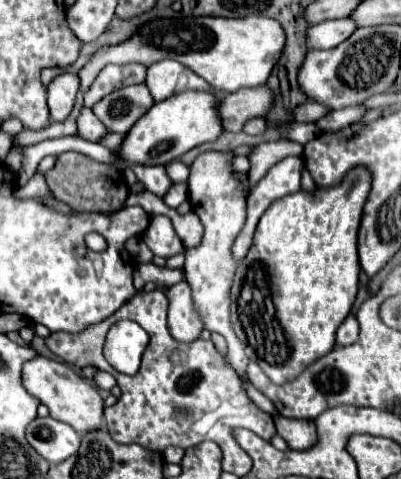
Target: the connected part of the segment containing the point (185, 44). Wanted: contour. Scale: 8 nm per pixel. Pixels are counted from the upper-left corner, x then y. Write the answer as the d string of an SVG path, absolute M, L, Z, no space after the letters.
M197 16L197 18L153 18L145 22L133 36L115 44L103 46L89 62L79 70L81 88L87 90L93 78L107 64L123 66L123 62L139 62L143 66L151 66L161 60L177 60L195 74L199 74L205 82L209 82L219 92L235 92L239 88L265 84L269 72L281 50L285 46L285 32L277 20L263 16L247 16L247 18L215 18L215 16Z

